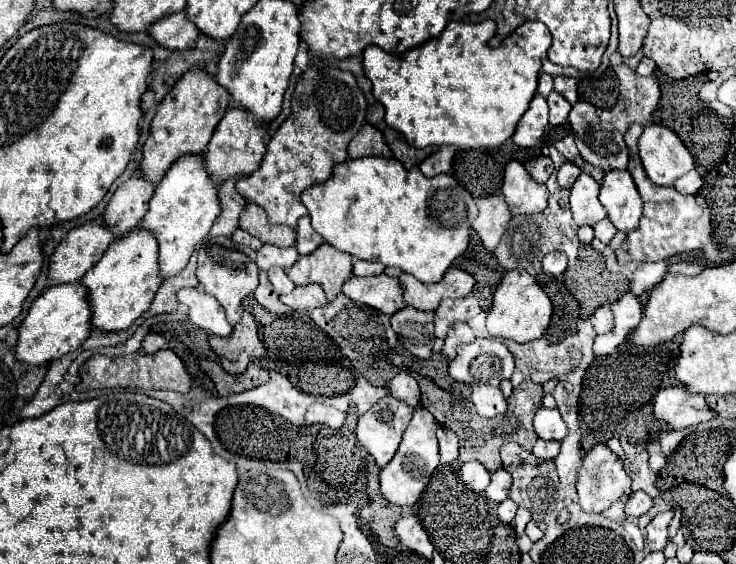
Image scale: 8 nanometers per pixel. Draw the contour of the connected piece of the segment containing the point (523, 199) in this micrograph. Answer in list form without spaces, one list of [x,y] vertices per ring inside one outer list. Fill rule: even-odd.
[[[511,161],[505,167],[501,191],[513,215],[541,213],[547,207],[547,187],[537,183],[519,161]]]

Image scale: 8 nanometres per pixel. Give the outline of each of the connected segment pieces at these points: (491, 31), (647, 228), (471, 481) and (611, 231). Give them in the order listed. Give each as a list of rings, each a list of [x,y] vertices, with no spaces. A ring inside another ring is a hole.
[[[491,19],[479,23],[451,21],[445,31],[405,53],[385,53],[377,45],[363,51],[365,75],[371,79],[372,93],[385,107],[389,127],[403,133],[413,147],[427,145],[457,145],[459,149],[495,149],[503,145],[515,131],[521,115],[537,91],[541,59],[551,47],[551,33],[541,21],[519,25],[499,47],[491,49],[487,41],[495,35],[497,24]]]
[[[633,123],[633,127],[625,131],[625,143],[629,147],[629,173],[633,175],[633,181],[643,199],[643,215],[641,215],[639,227],[629,231],[623,245],[615,251],[617,261],[621,265],[631,261],[637,261],[637,263],[663,261],[667,257],[687,253],[687,251],[703,251],[705,257],[711,259],[711,253],[715,251],[717,245],[711,237],[711,209],[707,201],[701,195],[683,195],[683,193],[677,193],[673,187],[659,187],[649,181],[637,151],[637,139],[641,131],[643,127],[639,123]]]
[[[469,461],[460,468],[461,479],[469,485],[469,491],[485,491],[489,485],[489,471],[479,461]]]
[[[609,219],[599,221],[597,225],[593,225],[593,229],[595,229],[595,237],[597,237],[599,241],[603,241],[603,243],[609,243],[609,241],[613,239],[613,235],[617,233],[615,225],[613,225]]]

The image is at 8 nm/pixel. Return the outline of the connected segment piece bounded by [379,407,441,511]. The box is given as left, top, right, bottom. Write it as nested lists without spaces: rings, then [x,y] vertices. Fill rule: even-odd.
[[[425,407],[415,409],[413,419],[403,433],[403,441],[401,441],[395,457],[391,459],[391,463],[387,463],[381,469],[381,475],[379,475],[381,493],[389,503],[409,507],[409,511],[411,511],[415,507],[415,503],[419,501],[425,485],[429,483],[429,475],[441,463],[439,449],[437,449],[437,437],[435,437],[437,427],[439,427],[439,423],[433,419],[433,415],[429,411],[425,411]]]

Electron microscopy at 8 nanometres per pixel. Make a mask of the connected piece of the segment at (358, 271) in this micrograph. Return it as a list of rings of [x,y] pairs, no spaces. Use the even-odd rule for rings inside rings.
[[[355,261],[353,263],[353,275],[357,277],[369,277],[369,275],[379,275],[383,273],[385,265],[377,261]]]

